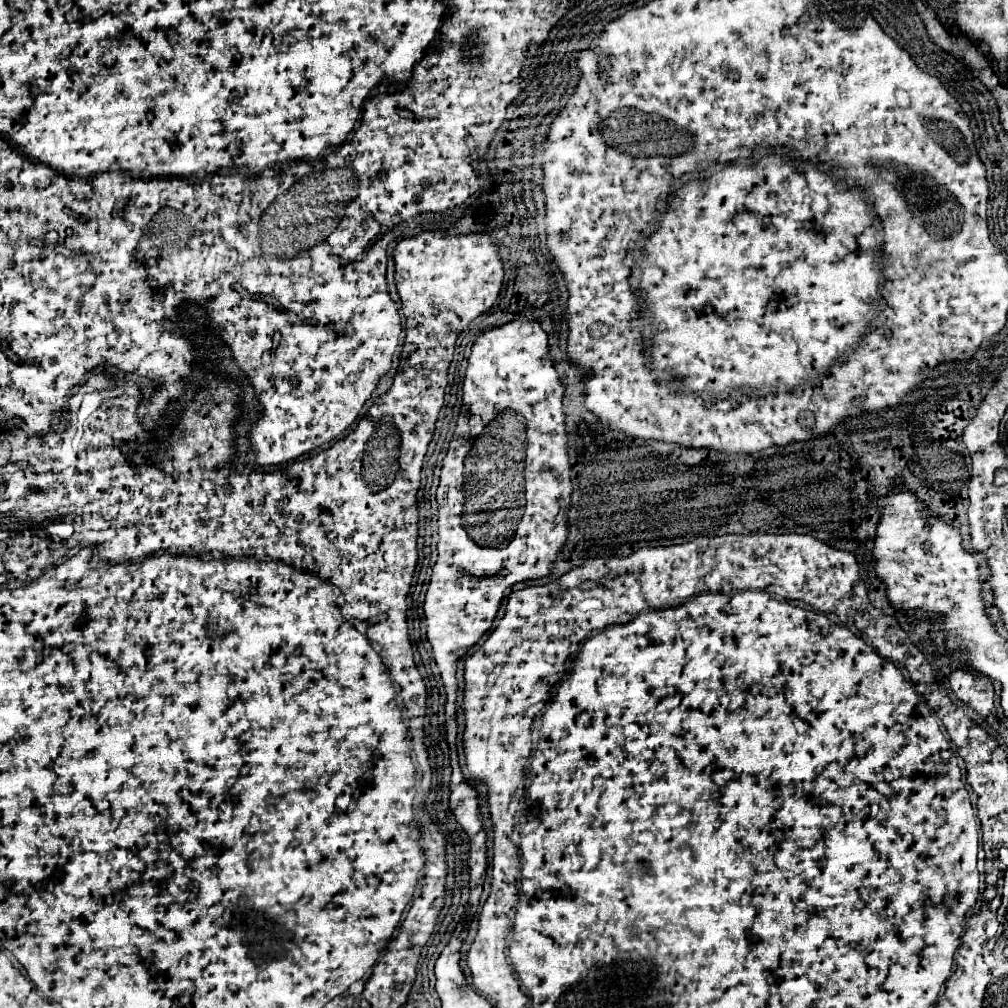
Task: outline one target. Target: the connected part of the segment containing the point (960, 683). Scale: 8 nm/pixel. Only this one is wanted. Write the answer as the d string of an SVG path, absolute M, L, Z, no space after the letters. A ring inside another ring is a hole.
M958 669L950 675L950 687L960 701L986 717L992 711L992 681L980 673Z

